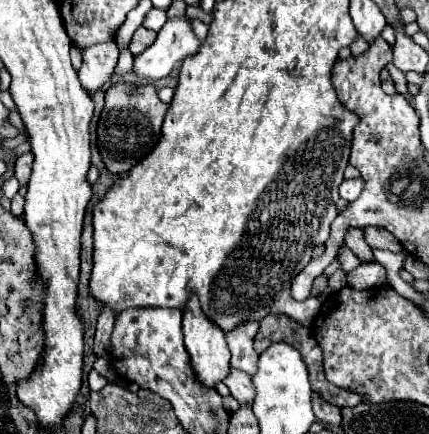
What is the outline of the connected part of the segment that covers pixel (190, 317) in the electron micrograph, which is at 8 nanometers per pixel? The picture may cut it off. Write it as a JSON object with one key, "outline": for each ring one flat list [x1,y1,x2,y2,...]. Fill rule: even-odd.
{"outline":[[196,295,188,301,188,305,184,309,182,333,184,333,184,347,186,347,188,355,190,355,190,365,194,369,196,381,200,381,200,385,204,385,204,387,216,389,216,385,222,383,230,373,230,349,228,349,228,345,224,341,222,329,212,325,212,321,202,313]]}

